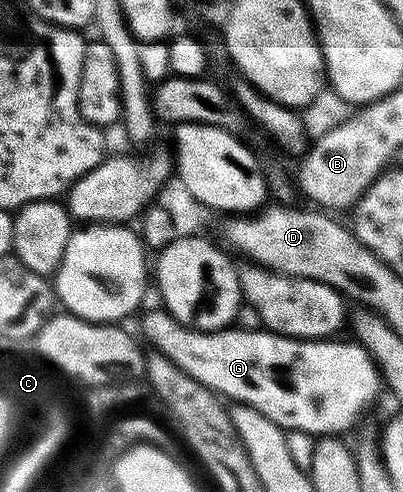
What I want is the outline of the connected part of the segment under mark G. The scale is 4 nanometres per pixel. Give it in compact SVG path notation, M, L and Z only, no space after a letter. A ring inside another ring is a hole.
M164 308L150 310L142 318L142 334L157 353L168 356L176 368L183 370L201 386L207 386L231 403L242 403L256 409L286 432L299 430L311 436L338 436L346 430L370 405L378 394L380 371L364 347L357 341L303 340L286 338L265 328L257 330L191 330L179 324Z

